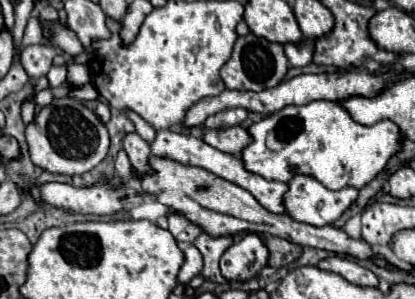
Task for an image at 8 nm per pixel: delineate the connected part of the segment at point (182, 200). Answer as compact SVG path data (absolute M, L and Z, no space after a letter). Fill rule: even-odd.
M151 157L149 163L155 173L141 179L141 191L157 197L167 207L175 207L175 211L179 211L179 215L183 215L185 219L189 219L191 223L201 227L211 237L237 235L241 231L269 233L269 235L287 239L287 241L301 245L301 247L315 247L315 249L325 249L325 251L331 251L337 255L351 255L355 259L369 259L373 263L379 263L379 267L395 269L385 257L373 253L369 243L365 243L361 239L353 239L345 231L341 231L333 225L313 227L313 225L297 223L289 215L275 215L275 213L263 211L263 207L255 201L255 197L249 191L209 173L205 169L185 167L177 161L165 159L165 157Z

